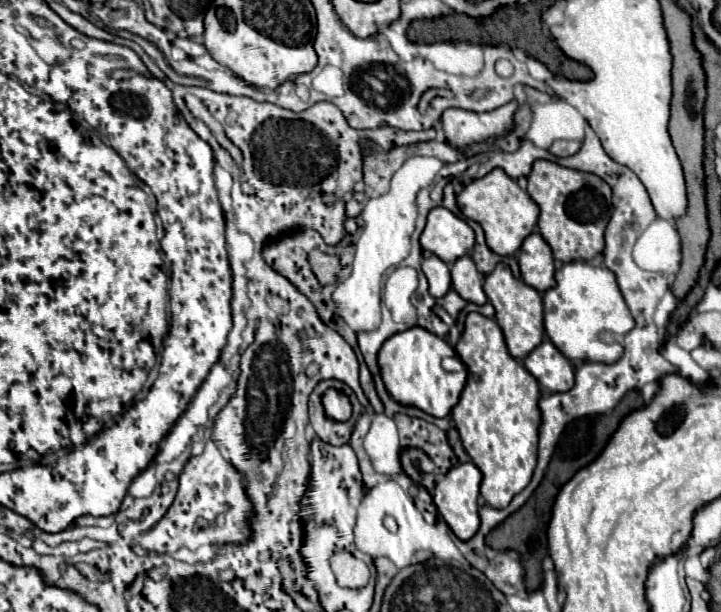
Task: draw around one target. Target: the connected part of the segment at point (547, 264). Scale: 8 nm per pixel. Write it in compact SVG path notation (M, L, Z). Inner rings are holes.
M540 233L526 237L526 247L522 243L518 251L518 263L526 285L534 287L540 293L554 287L554 255Z

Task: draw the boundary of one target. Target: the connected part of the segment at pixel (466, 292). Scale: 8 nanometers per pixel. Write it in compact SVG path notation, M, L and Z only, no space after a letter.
M464 255L452 265L452 287L458 291L458 295L470 303L484 305L488 301L484 289L484 275L476 269L474 261Z

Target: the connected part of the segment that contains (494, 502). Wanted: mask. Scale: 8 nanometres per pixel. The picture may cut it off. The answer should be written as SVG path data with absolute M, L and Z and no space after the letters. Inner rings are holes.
M470 313L466 317L466 329L456 345L456 353L468 369L468 381L460 395L458 405L452 409L452 419L460 433L466 453L472 457L472 463L484 475L480 483L480 495L486 499L488 505L496 509L504 509L512 501L512 497L518 495L530 483L536 467L538 433L542 423L542 413L538 407L540 385L534 379L534 375L530 375L528 369L508 353L502 329L496 323L496 319L488 319L480 313Z

